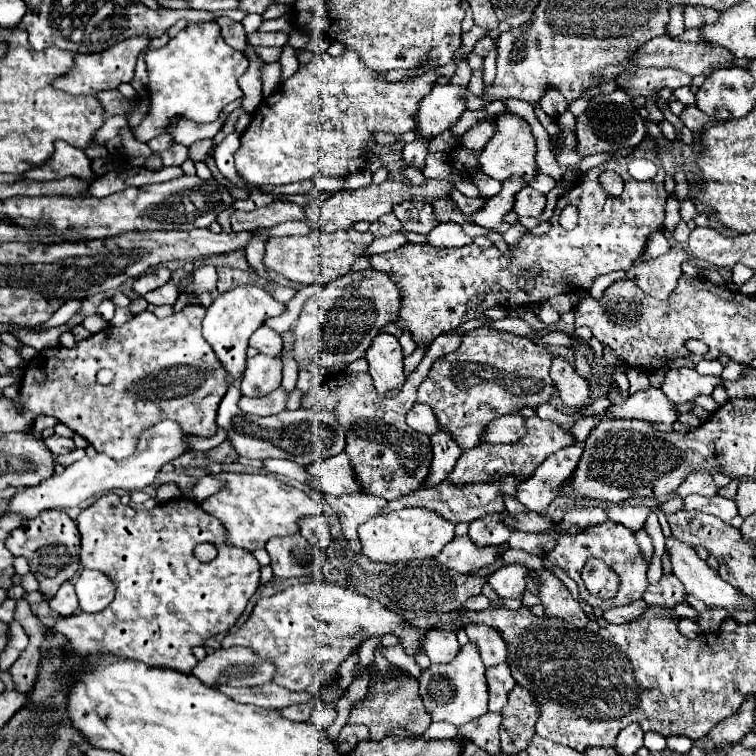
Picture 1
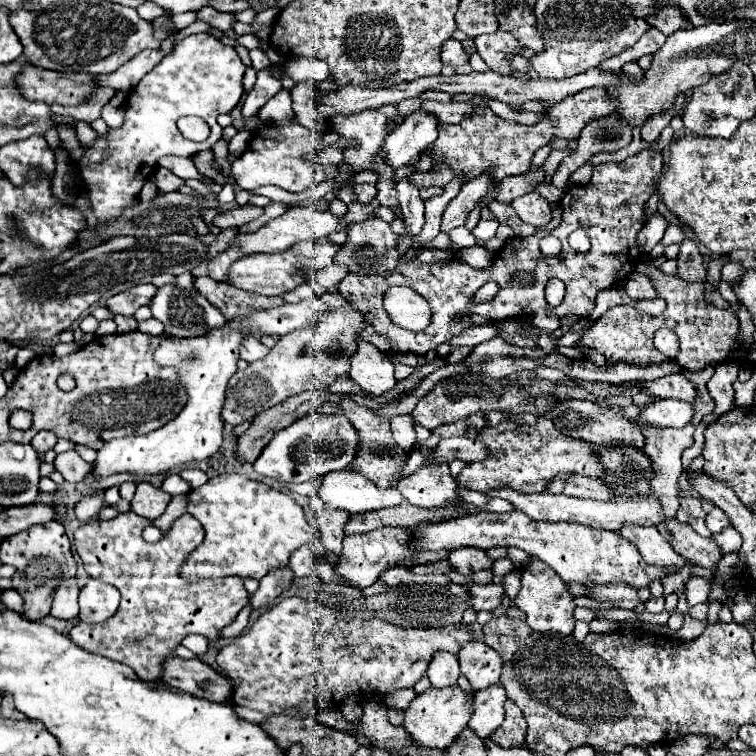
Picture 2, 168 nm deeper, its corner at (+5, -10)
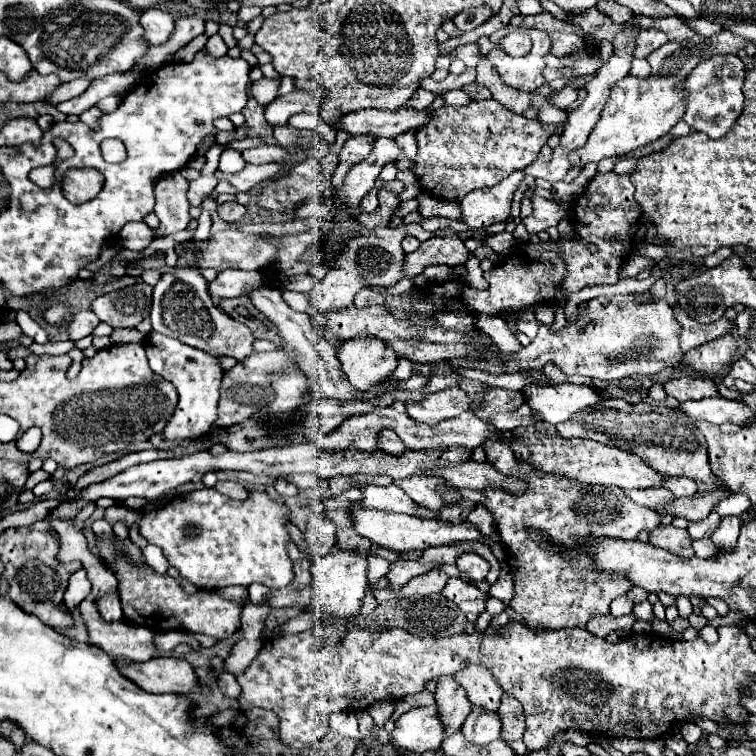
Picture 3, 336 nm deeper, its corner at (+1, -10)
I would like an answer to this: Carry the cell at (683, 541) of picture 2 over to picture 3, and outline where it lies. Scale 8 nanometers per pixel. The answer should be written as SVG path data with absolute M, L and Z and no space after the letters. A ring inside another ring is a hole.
M672 524L660 526L654 532L650 532L648 542L652 546L664 548L664 550L676 554L676 556L692 556L694 554L690 534L686 530L682 530L682 528L674 528Z

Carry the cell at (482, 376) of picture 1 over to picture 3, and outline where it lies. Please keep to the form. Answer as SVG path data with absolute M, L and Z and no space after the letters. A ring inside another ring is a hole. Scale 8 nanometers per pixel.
M448 388L430 394L422 402L406 404L406 414L420 424L434 426L442 420L454 418L466 410L470 410L472 398L460 388Z

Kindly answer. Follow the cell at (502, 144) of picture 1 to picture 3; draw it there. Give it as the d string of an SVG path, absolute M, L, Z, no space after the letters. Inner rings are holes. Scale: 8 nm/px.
M452 228L436 230L436 234L422 242L418 250L406 254L404 258L404 276L418 276L430 264L458 266L464 264L470 250L464 246L460 236Z

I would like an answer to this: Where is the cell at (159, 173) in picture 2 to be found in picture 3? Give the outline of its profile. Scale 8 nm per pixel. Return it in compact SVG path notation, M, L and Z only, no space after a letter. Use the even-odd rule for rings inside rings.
M172 172L164 176L160 182L156 182L154 212L160 218L160 226L154 230L156 236L168 236L188 226L190 202L186 194L188 194L188 180L180 172Z

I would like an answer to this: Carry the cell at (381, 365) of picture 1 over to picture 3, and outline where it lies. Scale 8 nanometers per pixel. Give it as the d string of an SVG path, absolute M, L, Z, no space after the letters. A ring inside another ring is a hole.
M358 336L340 344L338 360L340 360L342 372L346 374L346 380L358 390L372 390L376 384L382 384L398 364L396 354L382 340L376 340L372 336Z

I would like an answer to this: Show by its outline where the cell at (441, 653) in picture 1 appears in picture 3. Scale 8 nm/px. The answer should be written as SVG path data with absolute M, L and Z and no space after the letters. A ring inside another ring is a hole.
M442 676L442 680L438 680L436 684L434 698L438 710L442 712L442 720L448 728L448 734L456 732L472 710L470 700L466 700L466 692L462 692L462 686L452 676Z

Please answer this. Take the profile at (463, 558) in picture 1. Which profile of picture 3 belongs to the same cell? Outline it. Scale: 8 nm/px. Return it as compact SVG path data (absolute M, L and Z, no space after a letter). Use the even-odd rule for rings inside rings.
M368 556L368 564L370 564L370 568L368 568L370 584L374 584L380 576L386 576L390 572L390 568L392 568L392 562L388 562L388 560L380 558L380 556Z

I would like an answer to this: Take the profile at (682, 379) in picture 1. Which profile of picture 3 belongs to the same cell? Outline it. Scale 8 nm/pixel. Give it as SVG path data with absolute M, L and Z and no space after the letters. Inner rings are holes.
M682 376L682 378L670 380L664 384L664 390L668 396L674 396L678 402L700 400L700 398L710 398L710 396L718 394L716 382L704 380L704 378L692 378L692 376Z

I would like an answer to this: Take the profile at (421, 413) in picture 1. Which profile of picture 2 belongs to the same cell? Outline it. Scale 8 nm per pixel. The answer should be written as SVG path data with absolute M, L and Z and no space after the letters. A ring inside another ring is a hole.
M394 416L390 420L390 428L392 428L394 442L402 450L410 450L416 444L416 432L414 432L414 424L410 416Z

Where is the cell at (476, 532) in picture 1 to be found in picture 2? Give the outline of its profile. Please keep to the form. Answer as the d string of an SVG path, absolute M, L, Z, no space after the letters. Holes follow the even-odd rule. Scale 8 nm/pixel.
M458 548L458 550L450 552L448 562L456 572L460 572L464 576L478 572L478 570L492 568L492 562L488 560L486 552L478 552L476 548Z

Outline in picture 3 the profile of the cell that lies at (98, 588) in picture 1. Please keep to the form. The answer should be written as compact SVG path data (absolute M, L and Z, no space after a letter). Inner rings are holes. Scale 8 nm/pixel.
M106 594L100 600L96 600L98 612L106 622L118 622L122 620L122 606L118 594Z

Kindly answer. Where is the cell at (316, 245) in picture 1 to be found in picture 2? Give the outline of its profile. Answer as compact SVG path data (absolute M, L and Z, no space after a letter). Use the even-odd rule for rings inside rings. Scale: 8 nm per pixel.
M328 238L318 240L318 244L302 242L282 254L258 254L258 256L244 256L236 260L228 270L228 284L234 288L256 292L264 296L280 296L284 292L294 290L296 286L310 280L312 274L316 274L320 268L326 268L334 262L334 252L338 252L338 244L332 244Z

